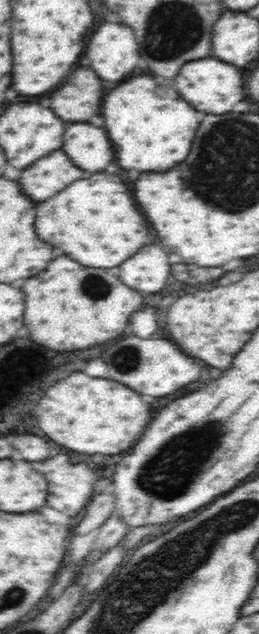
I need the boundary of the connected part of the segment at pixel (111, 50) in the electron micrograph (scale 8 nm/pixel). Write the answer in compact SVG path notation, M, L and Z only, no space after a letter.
M104 21L90 37L86 57L100 79L124 79L136 69L140 57L134 31L128 25Z

